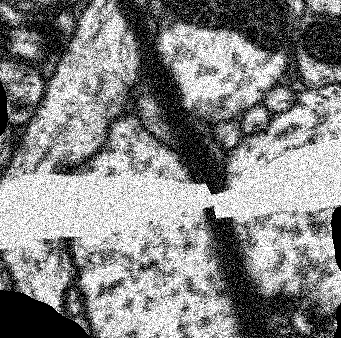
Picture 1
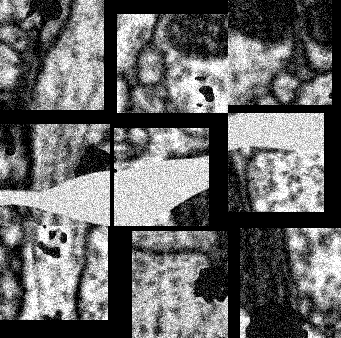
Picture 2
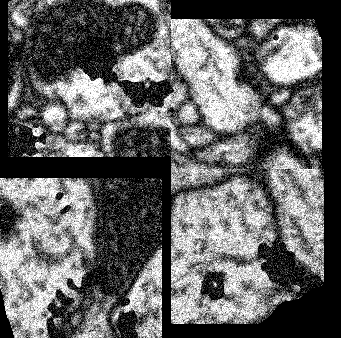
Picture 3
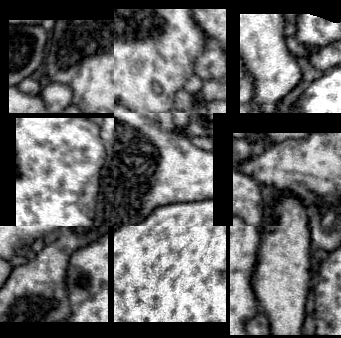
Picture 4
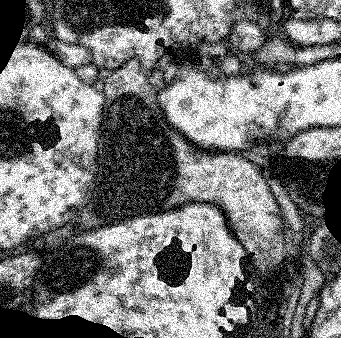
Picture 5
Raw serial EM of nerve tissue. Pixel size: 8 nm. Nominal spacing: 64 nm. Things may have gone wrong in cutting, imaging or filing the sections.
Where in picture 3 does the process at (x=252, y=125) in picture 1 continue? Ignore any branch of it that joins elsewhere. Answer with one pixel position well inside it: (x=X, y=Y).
(x=75, y=132)

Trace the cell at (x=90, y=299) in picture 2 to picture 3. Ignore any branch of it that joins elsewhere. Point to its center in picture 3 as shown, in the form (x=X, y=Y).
(x=202, y=266)

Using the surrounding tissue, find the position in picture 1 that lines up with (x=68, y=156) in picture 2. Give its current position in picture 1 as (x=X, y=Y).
(x=103, y=71)

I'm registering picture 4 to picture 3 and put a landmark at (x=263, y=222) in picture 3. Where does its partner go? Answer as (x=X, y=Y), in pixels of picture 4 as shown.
(x=244, y=248)

